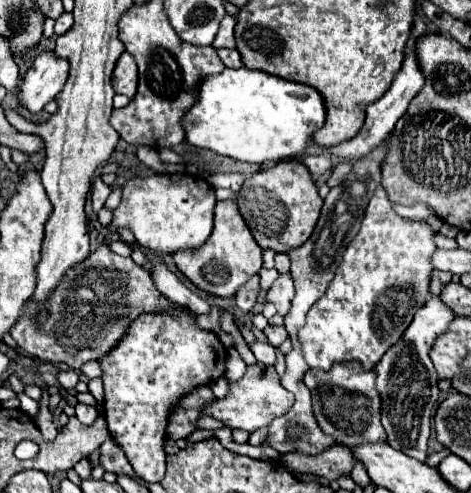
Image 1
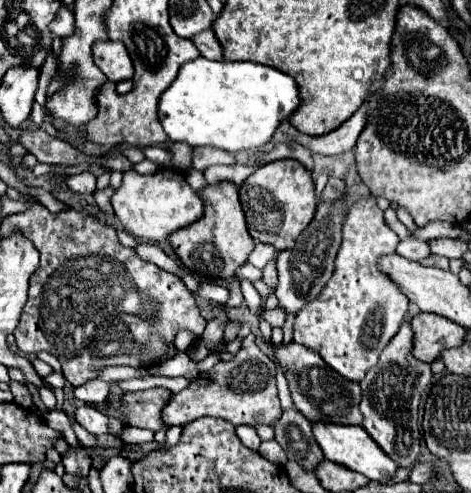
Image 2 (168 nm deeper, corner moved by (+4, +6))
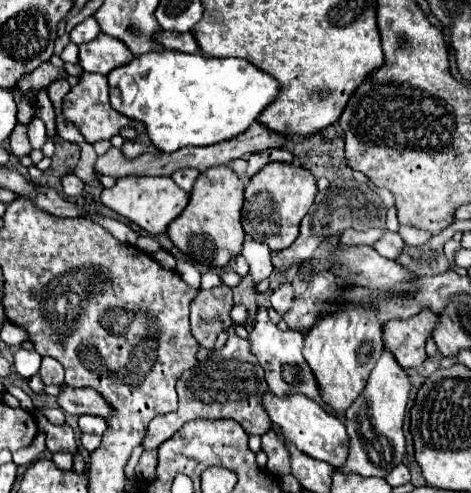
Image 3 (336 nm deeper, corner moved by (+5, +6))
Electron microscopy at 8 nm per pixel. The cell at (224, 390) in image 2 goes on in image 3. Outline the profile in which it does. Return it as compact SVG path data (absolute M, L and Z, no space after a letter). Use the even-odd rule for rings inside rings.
M231 335L223 349L215 351L207 361L199 363L197 369L183 373L177 381L179 409L173 413L157 415L149 423L149 433L143 441L145 449L155 449L173 433L177 433L183 423L191 419L235 419L249 435L263 435L271 429L271 419L261 405L263 395L267 393L265 369L259 365L257 357L251 351L251 343L237 335Z

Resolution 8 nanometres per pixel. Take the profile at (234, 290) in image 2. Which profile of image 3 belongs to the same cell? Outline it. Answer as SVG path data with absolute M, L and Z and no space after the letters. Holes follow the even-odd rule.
M227 285L199 291L191 303L191 331L201 347L213 347L217 335L231 327L231 307L233 295Z

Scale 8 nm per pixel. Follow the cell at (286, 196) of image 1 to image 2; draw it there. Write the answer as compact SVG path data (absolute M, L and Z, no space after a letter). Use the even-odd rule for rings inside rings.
M280 159L258 167L240 185L240 203L244 207L252 239L258 243L270 243L276 247L276 251L284 251L294 247L298 235L312 221L318 199L310 171L294 159Z

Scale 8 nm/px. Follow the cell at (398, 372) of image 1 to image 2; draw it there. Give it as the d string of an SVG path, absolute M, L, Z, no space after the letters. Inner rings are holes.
M408 321L400 327L390 345L382 351L380 361L374 369L366 373L362 379L362 427L376 445L394 461L398 467L410 467L420 453L420 421L418 421L418 405L420 393L430 383L432 371L428 363L418 361L412 355L412 329Z

